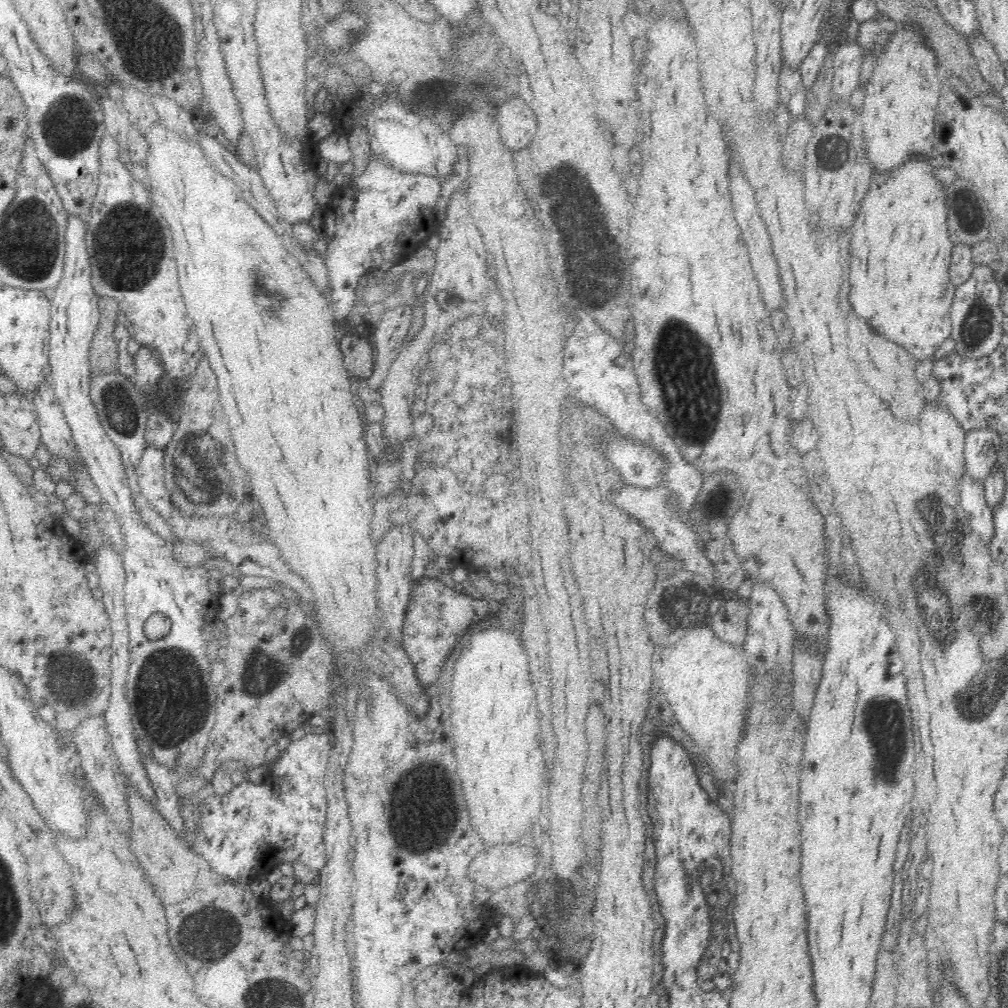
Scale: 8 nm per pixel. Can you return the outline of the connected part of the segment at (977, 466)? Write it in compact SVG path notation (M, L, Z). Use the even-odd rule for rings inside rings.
M972 429L965 433L963 448L965 472L976 481L984 481L990 469L996 464L996 456L1002 452L1002 437L994 429Z

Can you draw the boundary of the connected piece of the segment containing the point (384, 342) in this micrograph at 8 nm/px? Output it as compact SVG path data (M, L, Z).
M400 306L386 314L382 313L380 324L375 326L373 336L375 349L372 374L364 380L372 390L381 388L389 368L404 347L405 338L412 326L412 307Z

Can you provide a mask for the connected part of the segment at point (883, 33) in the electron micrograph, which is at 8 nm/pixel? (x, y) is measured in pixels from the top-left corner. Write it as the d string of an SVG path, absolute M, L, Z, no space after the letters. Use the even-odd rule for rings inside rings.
M879 12L871 20L862 23L856 43L862 44L859 49L864 52L866 63L875 63L875 58L889 43L889 38L897 28L898 23Z

